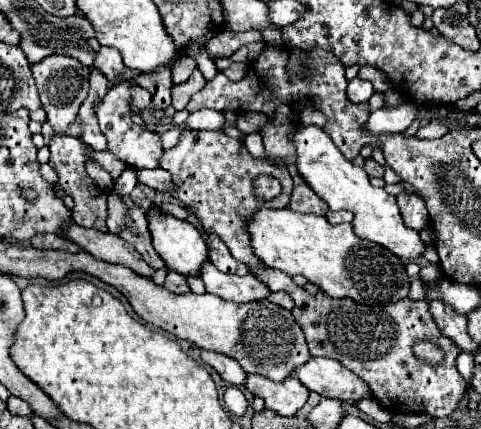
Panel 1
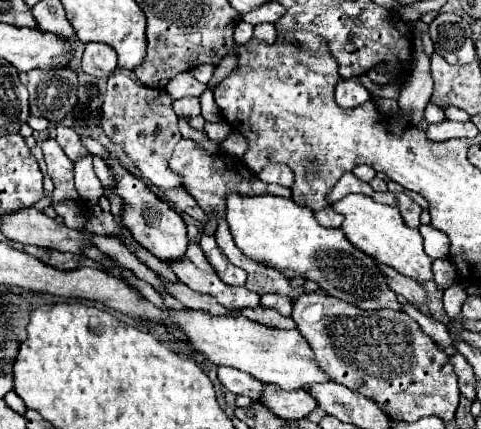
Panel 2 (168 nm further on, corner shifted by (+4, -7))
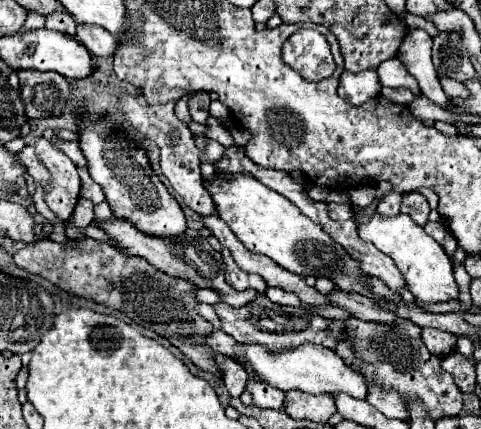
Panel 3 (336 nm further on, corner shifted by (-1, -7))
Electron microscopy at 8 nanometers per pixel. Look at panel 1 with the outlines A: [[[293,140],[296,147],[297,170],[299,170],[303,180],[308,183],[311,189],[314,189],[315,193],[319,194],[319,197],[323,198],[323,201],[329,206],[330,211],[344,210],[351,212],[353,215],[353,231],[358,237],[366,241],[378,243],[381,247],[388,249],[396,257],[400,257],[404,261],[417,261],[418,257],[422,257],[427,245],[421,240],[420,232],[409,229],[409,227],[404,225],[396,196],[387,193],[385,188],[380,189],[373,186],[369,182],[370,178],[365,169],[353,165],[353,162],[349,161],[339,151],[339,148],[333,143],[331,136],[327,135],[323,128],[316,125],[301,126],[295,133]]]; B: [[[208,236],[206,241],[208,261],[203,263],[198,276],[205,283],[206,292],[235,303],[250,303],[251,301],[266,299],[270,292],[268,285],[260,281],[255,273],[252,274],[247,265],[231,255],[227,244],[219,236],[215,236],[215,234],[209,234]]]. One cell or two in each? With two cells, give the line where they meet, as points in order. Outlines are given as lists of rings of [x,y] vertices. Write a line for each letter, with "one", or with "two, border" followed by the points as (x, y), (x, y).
A: one
B: two, border (208, 260), (223, 272), (240, 275), (250, 272)

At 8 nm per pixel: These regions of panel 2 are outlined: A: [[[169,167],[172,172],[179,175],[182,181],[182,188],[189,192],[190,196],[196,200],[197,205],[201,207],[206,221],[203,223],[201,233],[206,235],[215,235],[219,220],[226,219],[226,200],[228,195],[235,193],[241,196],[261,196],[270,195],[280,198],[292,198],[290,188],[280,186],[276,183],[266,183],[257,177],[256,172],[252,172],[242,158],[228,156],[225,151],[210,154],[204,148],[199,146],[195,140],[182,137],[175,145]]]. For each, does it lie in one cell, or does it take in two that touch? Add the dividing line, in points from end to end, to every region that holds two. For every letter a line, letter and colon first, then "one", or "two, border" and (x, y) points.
A: one

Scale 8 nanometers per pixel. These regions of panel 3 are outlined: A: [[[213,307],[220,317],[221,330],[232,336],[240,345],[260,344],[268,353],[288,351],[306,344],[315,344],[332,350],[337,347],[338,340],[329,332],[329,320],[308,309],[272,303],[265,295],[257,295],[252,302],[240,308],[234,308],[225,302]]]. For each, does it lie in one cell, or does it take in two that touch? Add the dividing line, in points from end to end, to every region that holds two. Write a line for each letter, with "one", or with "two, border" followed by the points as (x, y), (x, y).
A: one

